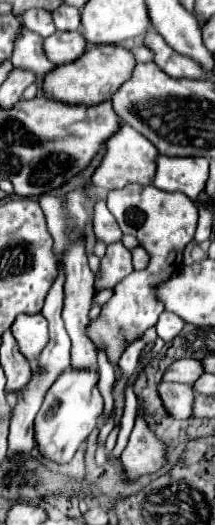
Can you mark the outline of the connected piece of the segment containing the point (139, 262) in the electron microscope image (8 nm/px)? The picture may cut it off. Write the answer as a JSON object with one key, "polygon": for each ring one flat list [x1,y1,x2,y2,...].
{"polygon":[[140,245,132,249,132,259,134,259,134,269,146,269,146,265,148,265,148,253]]}

